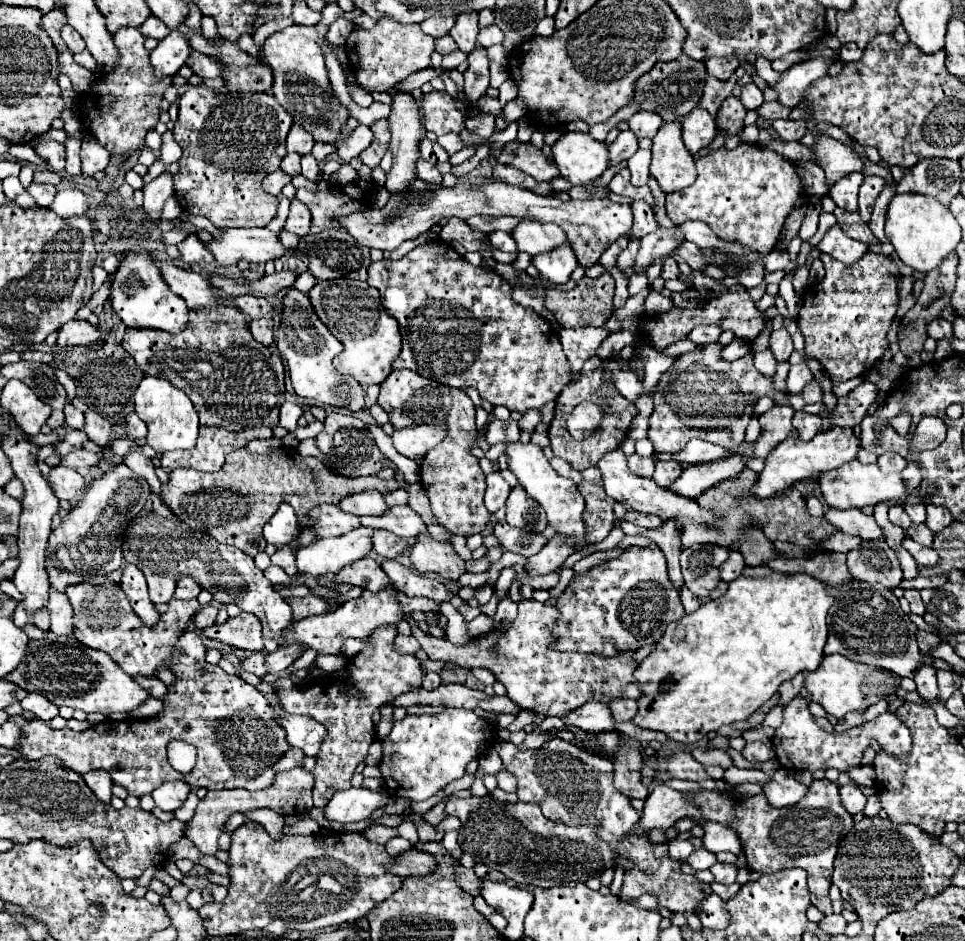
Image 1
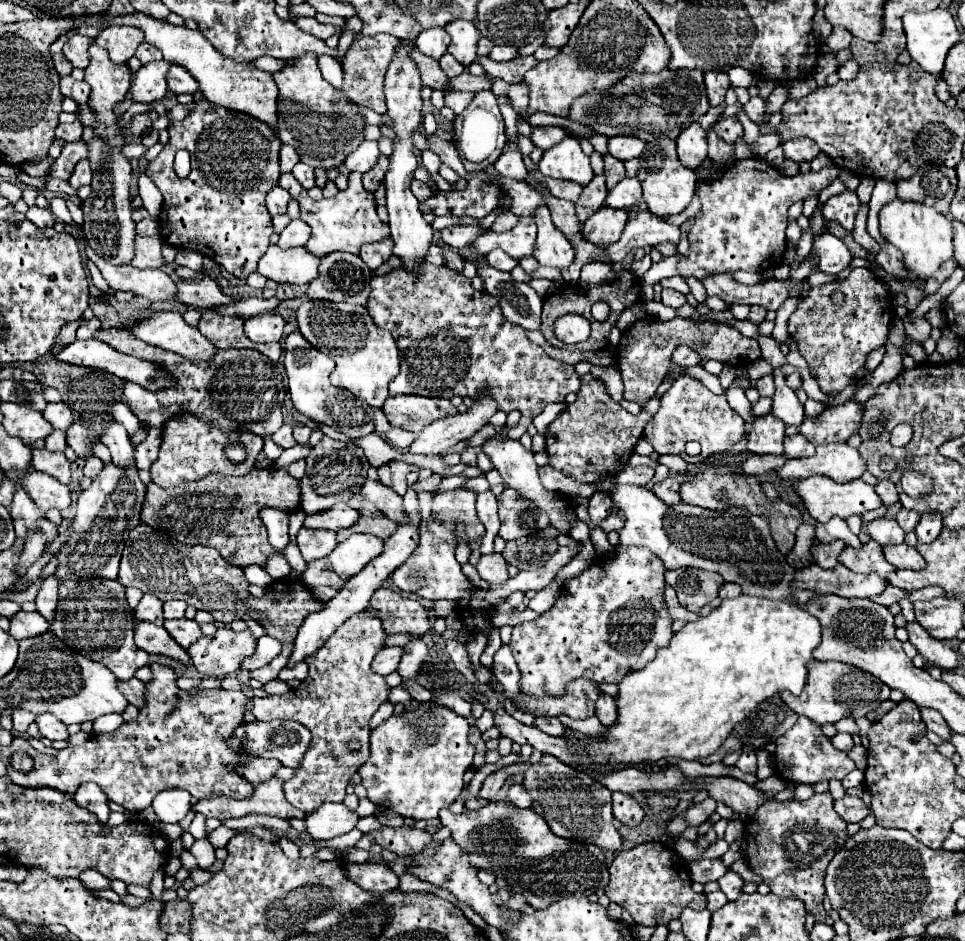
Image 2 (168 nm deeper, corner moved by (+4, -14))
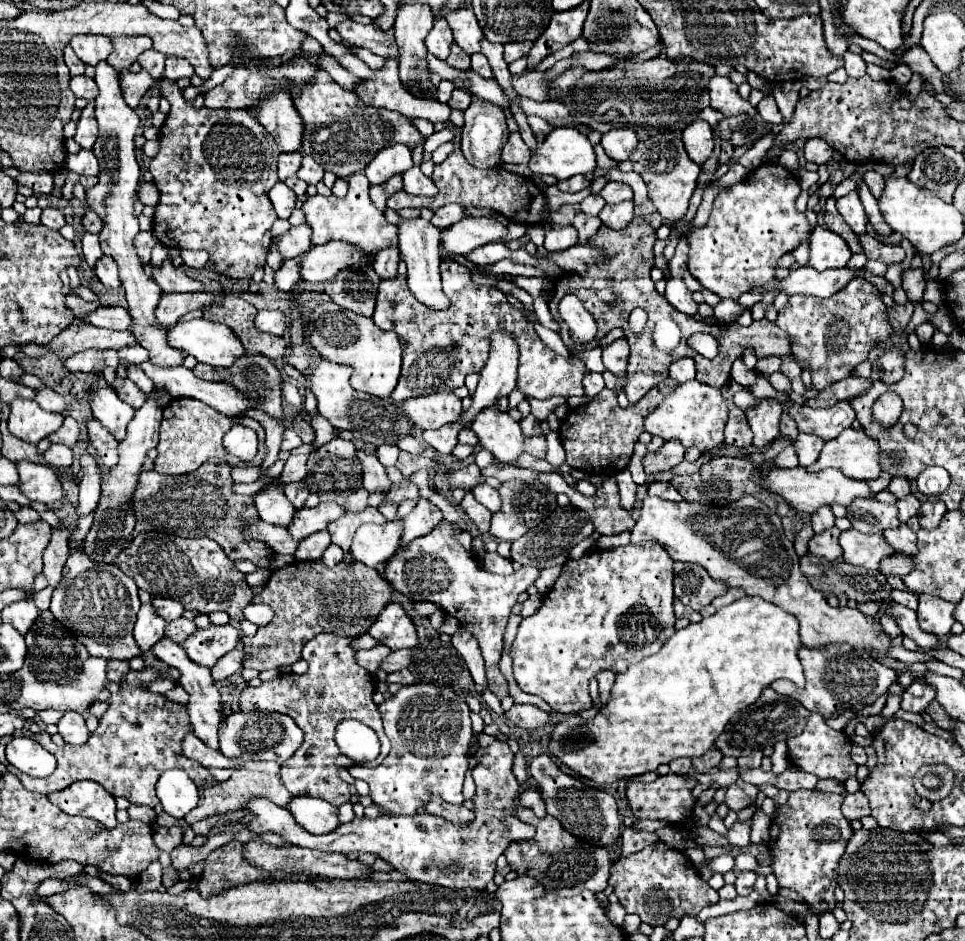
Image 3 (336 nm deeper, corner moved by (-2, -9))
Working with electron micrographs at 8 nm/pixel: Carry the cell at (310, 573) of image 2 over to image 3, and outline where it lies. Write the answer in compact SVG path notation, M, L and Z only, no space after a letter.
M330 545L322 555L326 567L334 567L338 561L342 561L342 557L344 557L344 551L338 545Z

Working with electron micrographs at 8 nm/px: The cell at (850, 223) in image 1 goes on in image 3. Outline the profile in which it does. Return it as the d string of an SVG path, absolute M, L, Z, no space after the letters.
M834 197L828 199L826 203L826 211L824 211L824 221L826 221L826 227L834 233L838 233L850 247L852 253L862 253L862 245L858 241L858 235L854 235L854 231L848 227L848 223L842 219L842 215L836 211L836 205L834 205Z

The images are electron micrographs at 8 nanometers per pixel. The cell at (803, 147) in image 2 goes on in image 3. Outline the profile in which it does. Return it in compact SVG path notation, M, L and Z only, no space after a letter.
M814 137L814 139L808 139L802 147L804 151L804 159L806 161L812 161L812 163L828 163L832 159L832 147L820 139L820 137Z

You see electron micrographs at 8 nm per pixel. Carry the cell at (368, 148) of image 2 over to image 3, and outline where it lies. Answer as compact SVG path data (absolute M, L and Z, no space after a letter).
M402 143L382 147L372 161L366 165L366 177L370 183L384 183L394 173L404 173L412 167L412 155L408 153L408 147L402 147Z

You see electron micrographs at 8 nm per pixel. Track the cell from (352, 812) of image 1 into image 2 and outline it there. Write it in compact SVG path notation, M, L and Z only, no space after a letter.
M322 804L320 808L304 816L306 832L314 840L336 838L350 832L358 822L356 812L350 812L344 804Z

